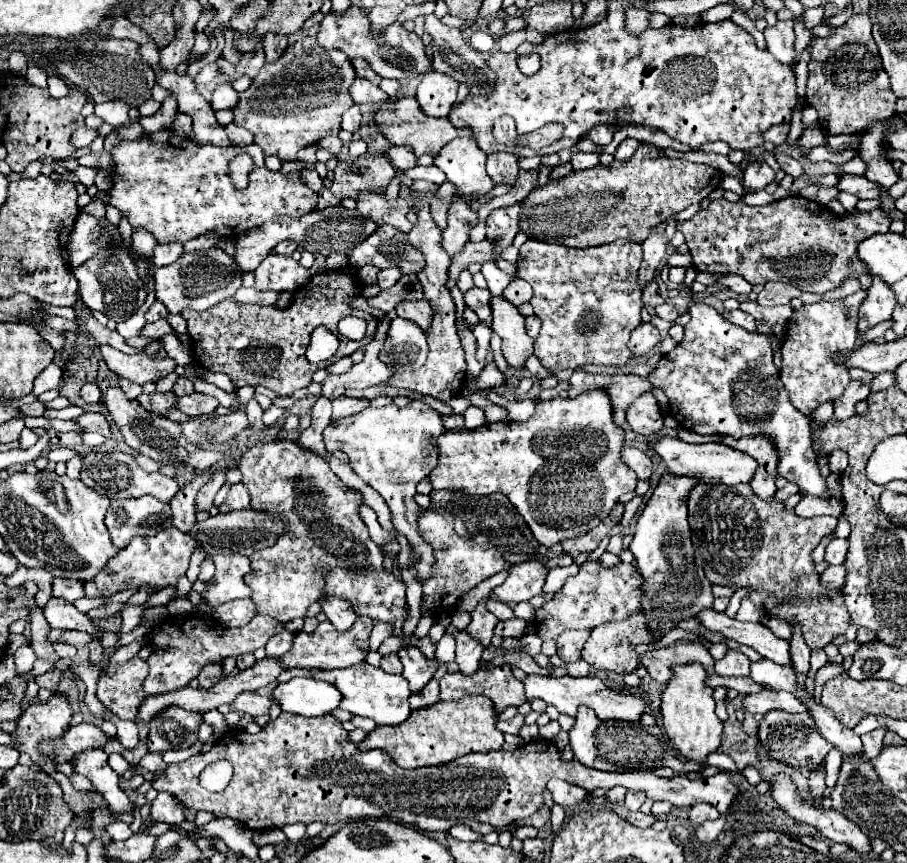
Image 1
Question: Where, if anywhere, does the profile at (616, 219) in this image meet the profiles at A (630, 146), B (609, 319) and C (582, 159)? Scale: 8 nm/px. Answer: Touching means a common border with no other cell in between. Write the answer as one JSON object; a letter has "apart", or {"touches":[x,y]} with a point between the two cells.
{"A":{"touches":[630,157]},"B":{"touches":[584,247]},"C":{"touches":[586,168]}}

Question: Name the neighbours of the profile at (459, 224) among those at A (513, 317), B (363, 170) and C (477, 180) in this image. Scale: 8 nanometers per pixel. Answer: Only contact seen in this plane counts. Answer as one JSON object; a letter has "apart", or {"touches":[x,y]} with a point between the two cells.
{"A":"apart","B":"apart","C":{"touches":[465,200]}}

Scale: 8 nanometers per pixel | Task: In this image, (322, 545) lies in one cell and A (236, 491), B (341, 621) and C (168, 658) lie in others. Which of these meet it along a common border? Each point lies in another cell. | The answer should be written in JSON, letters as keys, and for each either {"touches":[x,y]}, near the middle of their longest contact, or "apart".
{"A":{"touches":[248,493]},"B":{"touches":[340,598]},"C":{"touches":[271,617]}}

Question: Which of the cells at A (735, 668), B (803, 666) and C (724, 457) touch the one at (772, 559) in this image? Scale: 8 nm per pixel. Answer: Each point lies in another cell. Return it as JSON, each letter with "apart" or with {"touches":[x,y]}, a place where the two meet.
{"A":"apart","B":{"touches":[802,636]},"C":{"touches":[722,483]}}

